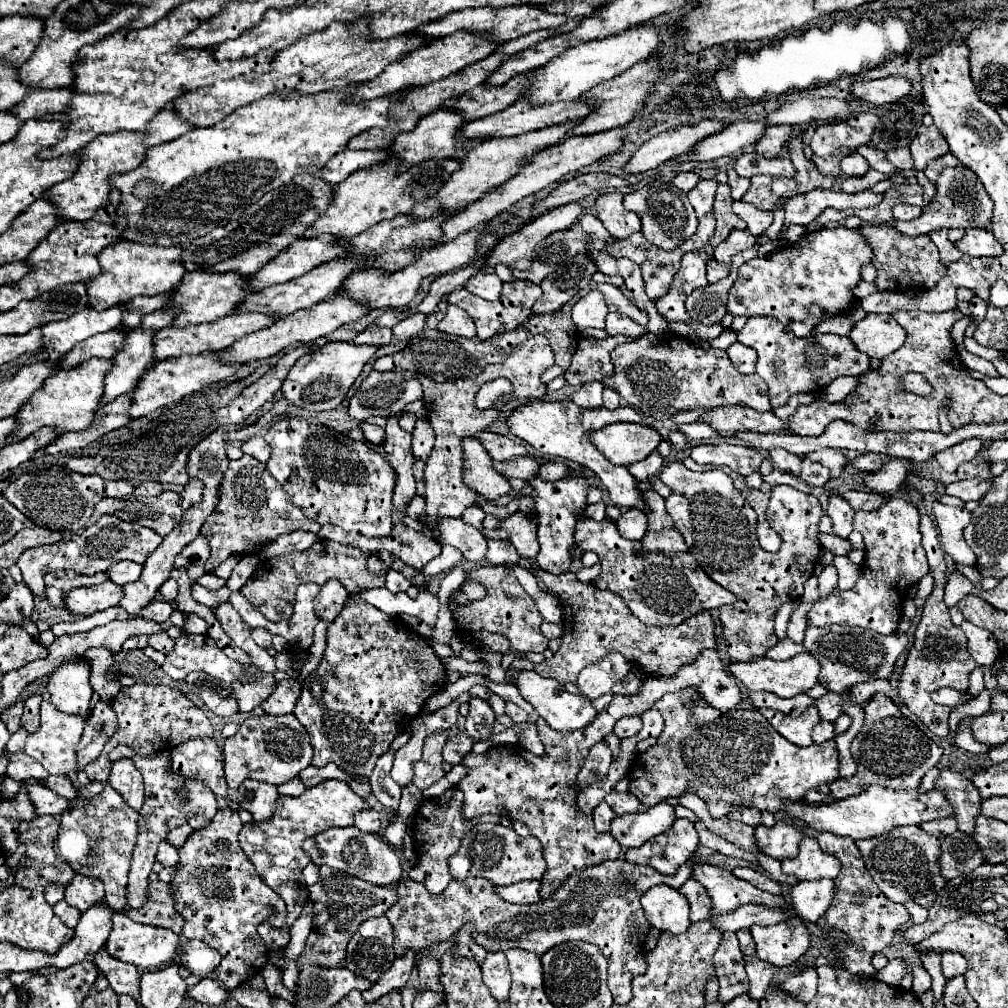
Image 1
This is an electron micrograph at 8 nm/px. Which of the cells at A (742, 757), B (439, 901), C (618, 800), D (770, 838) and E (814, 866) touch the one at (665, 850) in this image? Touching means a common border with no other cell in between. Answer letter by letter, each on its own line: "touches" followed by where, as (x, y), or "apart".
A: apart
B: touches (655, 869)
C: apart
D: apart
E: apart

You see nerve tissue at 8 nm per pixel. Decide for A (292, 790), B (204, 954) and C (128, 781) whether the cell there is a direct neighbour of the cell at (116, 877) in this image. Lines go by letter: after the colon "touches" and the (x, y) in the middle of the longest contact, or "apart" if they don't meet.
A: apart
B: apart
C: touches (123, 798)

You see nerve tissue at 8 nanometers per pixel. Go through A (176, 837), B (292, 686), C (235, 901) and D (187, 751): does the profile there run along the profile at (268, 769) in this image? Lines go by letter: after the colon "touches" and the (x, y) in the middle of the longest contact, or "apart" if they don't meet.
A: apart
B: touches (278, 715)
C: apart
D: touches (222, 766)

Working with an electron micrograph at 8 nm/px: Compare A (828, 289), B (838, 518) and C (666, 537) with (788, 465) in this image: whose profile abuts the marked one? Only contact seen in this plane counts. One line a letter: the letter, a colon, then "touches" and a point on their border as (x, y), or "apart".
A: apart
B: apart
C: apart

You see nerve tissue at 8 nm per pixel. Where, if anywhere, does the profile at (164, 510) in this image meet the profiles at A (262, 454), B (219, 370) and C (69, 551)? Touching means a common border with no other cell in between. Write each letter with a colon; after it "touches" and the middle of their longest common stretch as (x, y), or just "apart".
A: apart
B: apart
C: touches (143, 526)

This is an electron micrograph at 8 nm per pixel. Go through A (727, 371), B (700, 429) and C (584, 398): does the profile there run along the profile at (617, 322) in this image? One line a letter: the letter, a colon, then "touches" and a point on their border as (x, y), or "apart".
A: touches (640, 337)
B: apart
C: apart

